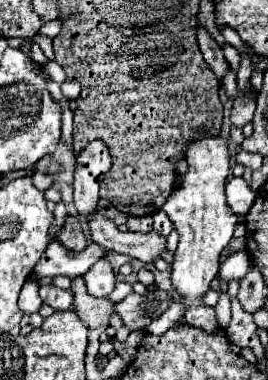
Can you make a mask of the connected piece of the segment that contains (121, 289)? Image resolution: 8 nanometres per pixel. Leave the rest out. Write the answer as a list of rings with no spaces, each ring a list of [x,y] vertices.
[[[118,282],[116,288],[110,292],[110,300],[112,300],[112,302],[120,302],[120,300],[126,298],[130,292],[132,292],[132,286],[130,286],[128,282]]]

